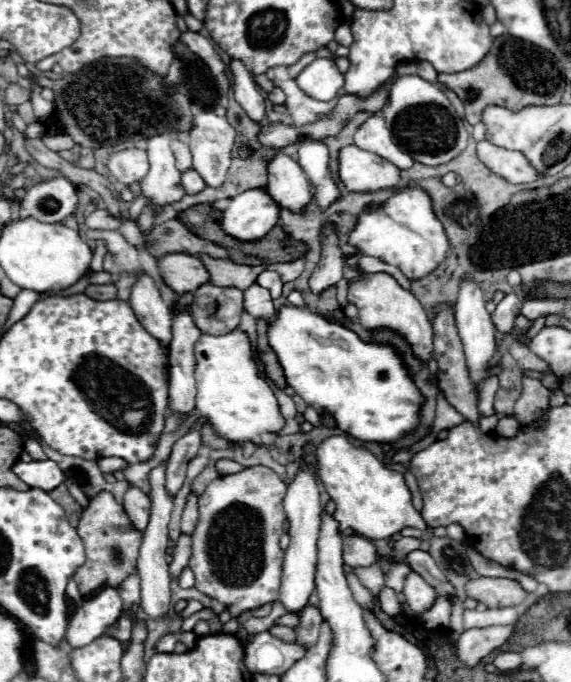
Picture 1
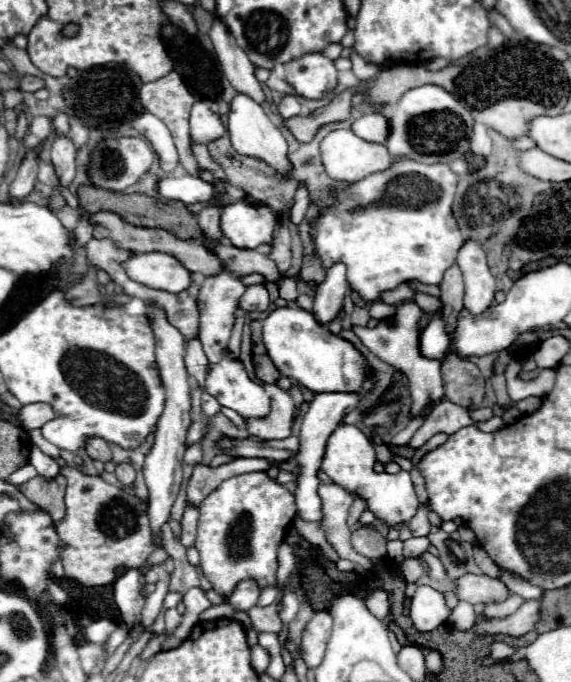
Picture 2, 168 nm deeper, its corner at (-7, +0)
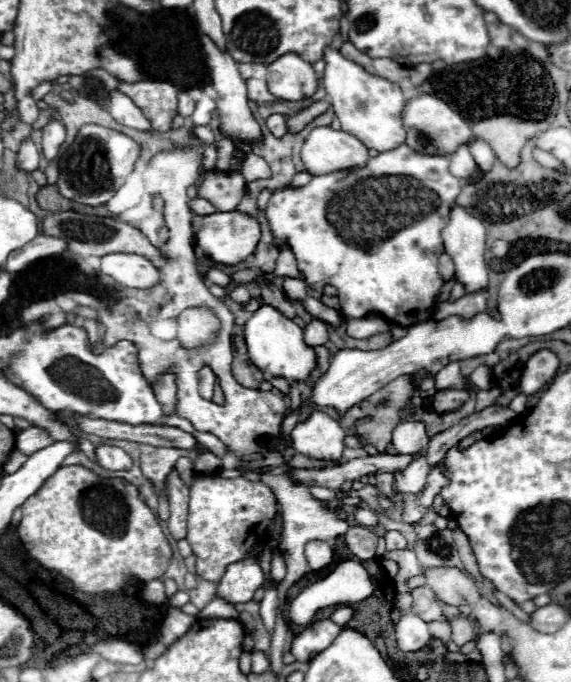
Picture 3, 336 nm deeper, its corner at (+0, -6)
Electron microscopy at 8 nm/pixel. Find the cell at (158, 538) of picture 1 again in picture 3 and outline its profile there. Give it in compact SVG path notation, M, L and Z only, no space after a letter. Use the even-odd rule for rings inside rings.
M171 374L163 376L163 380L157 382L153 390L155 390L155 396L157 396L159 404L163 406L163 410L167 414L171 414L175 410L175 382L173 382L173 376Z

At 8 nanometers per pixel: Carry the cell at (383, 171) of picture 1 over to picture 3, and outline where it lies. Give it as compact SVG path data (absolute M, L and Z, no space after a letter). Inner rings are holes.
M331 126L313 128L301 148L305 170L321 176L345 168L365 166L369 154L365 144L353 134L333 130Z

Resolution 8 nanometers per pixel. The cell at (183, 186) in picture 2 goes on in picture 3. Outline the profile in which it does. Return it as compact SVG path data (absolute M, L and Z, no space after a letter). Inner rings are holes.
M193 198L193 200L189 202L189 206L191 206L191 210L193 210L195 214L199 214L199 216L207 216L207 214L215 214L215 212L217 212L217 208L215 208L209 200L205 200L205 198Z

